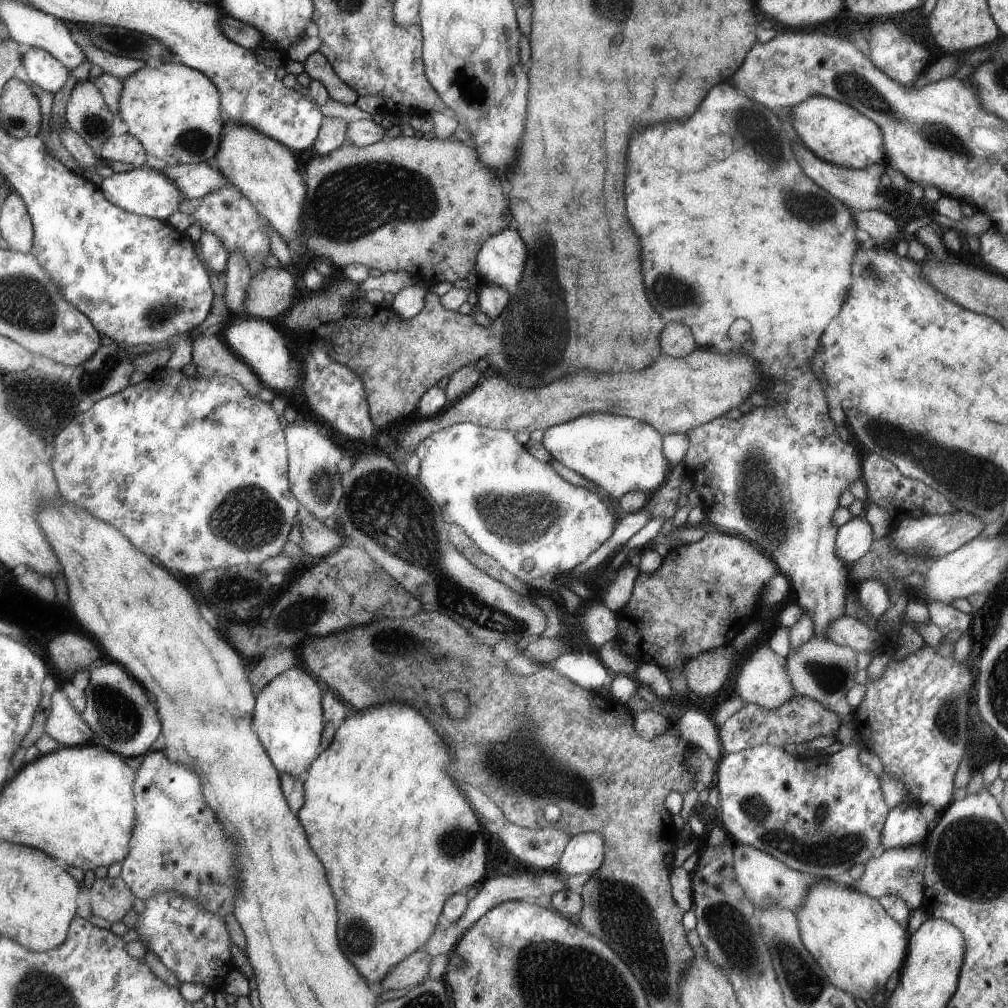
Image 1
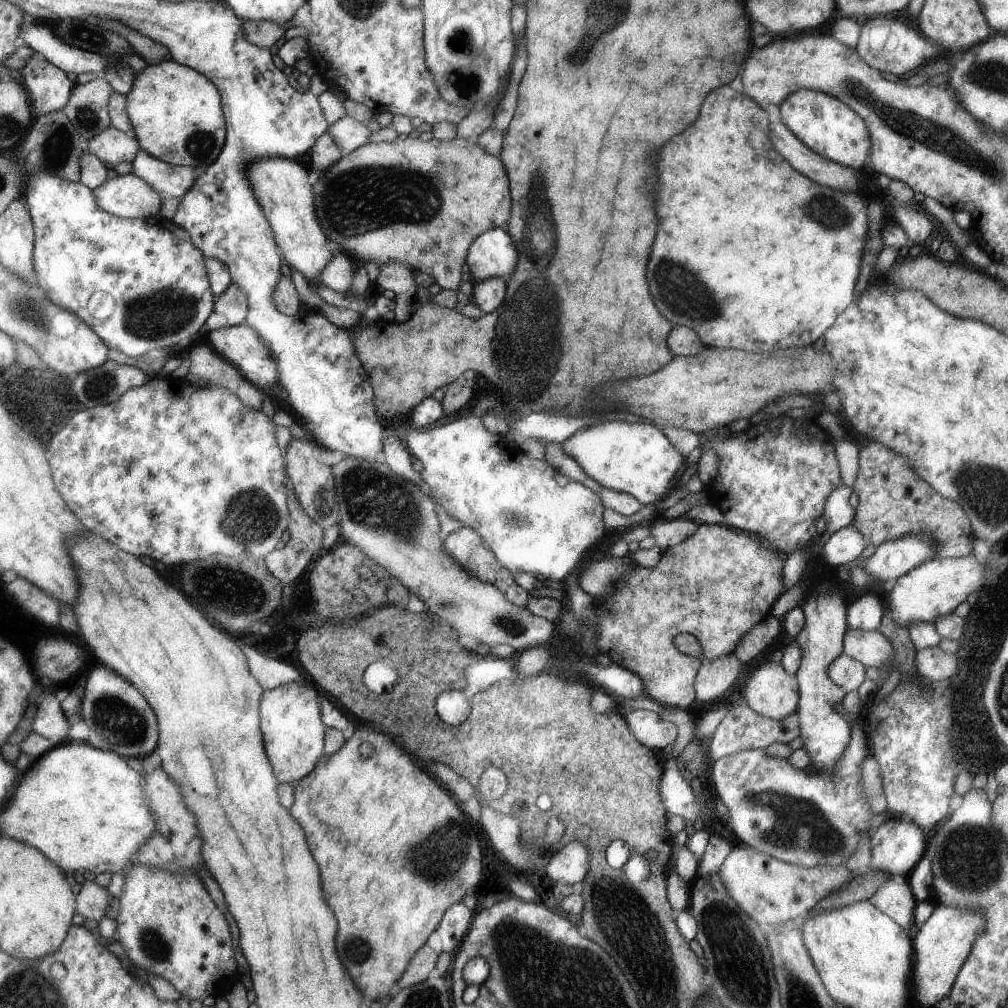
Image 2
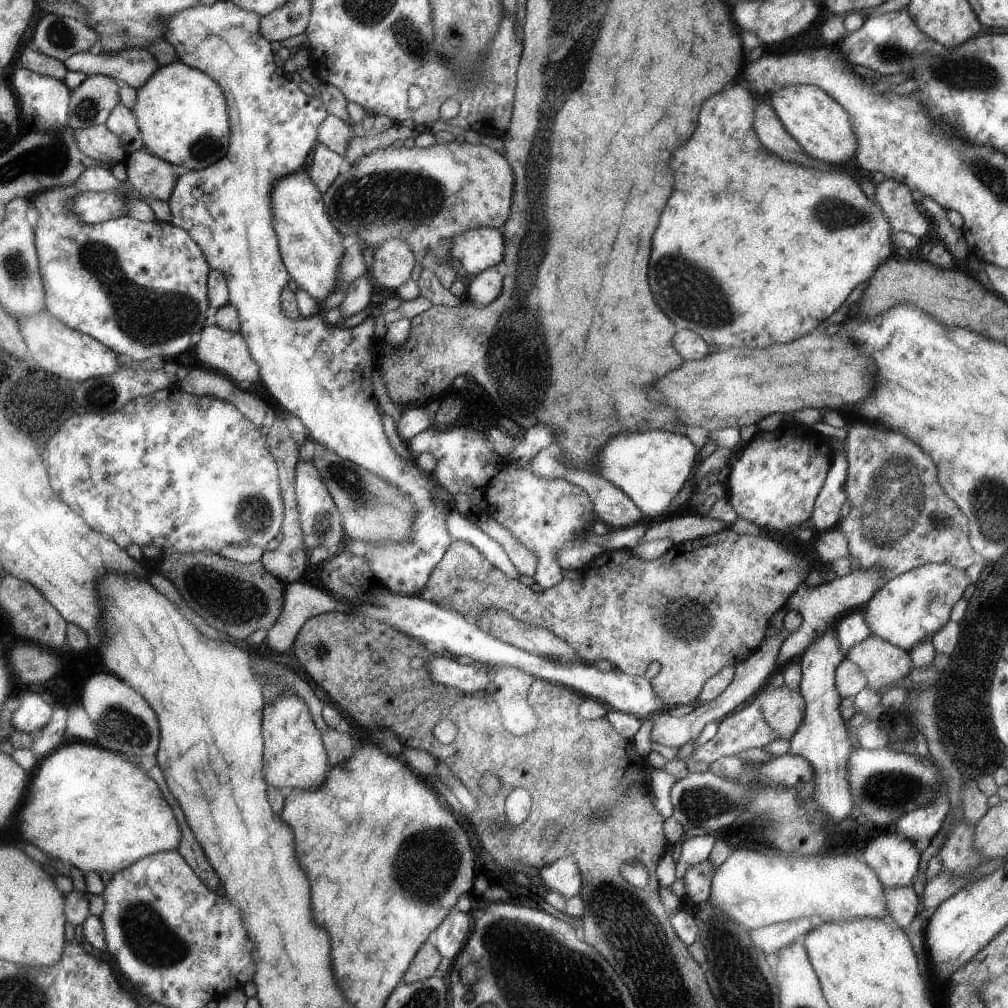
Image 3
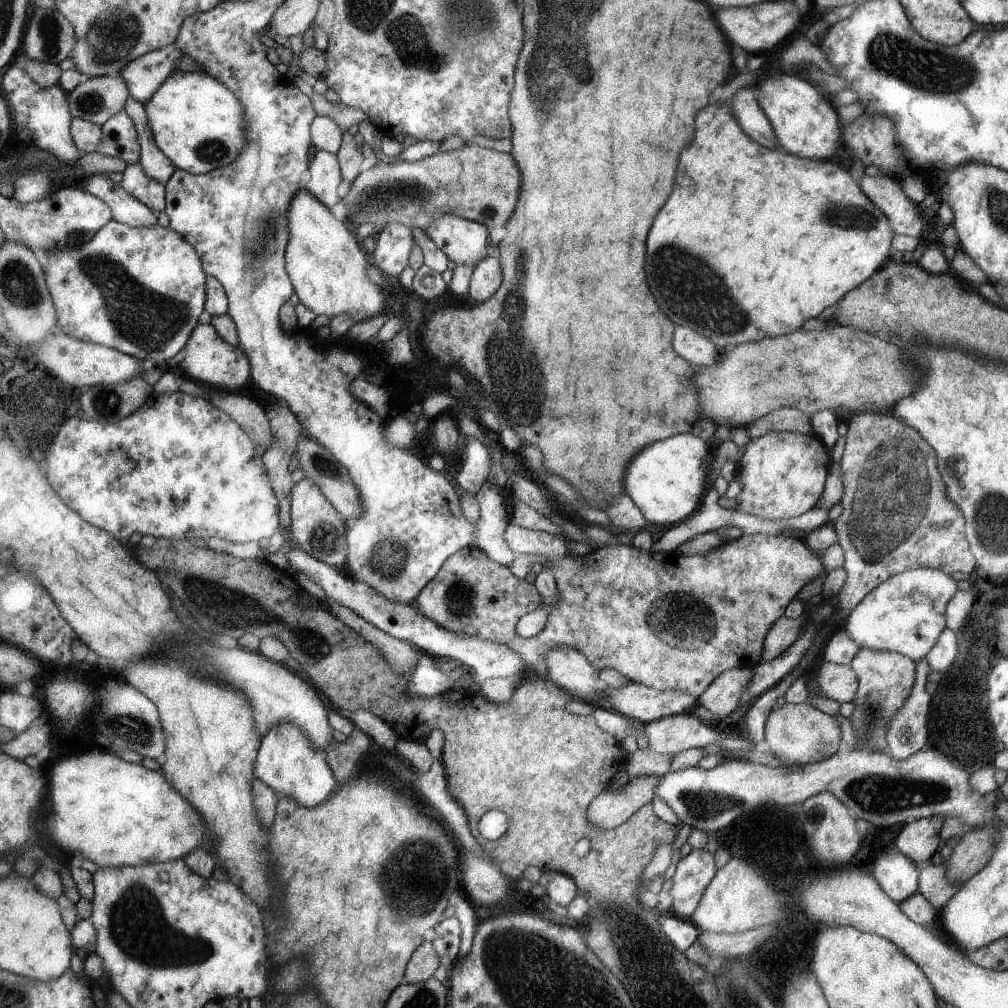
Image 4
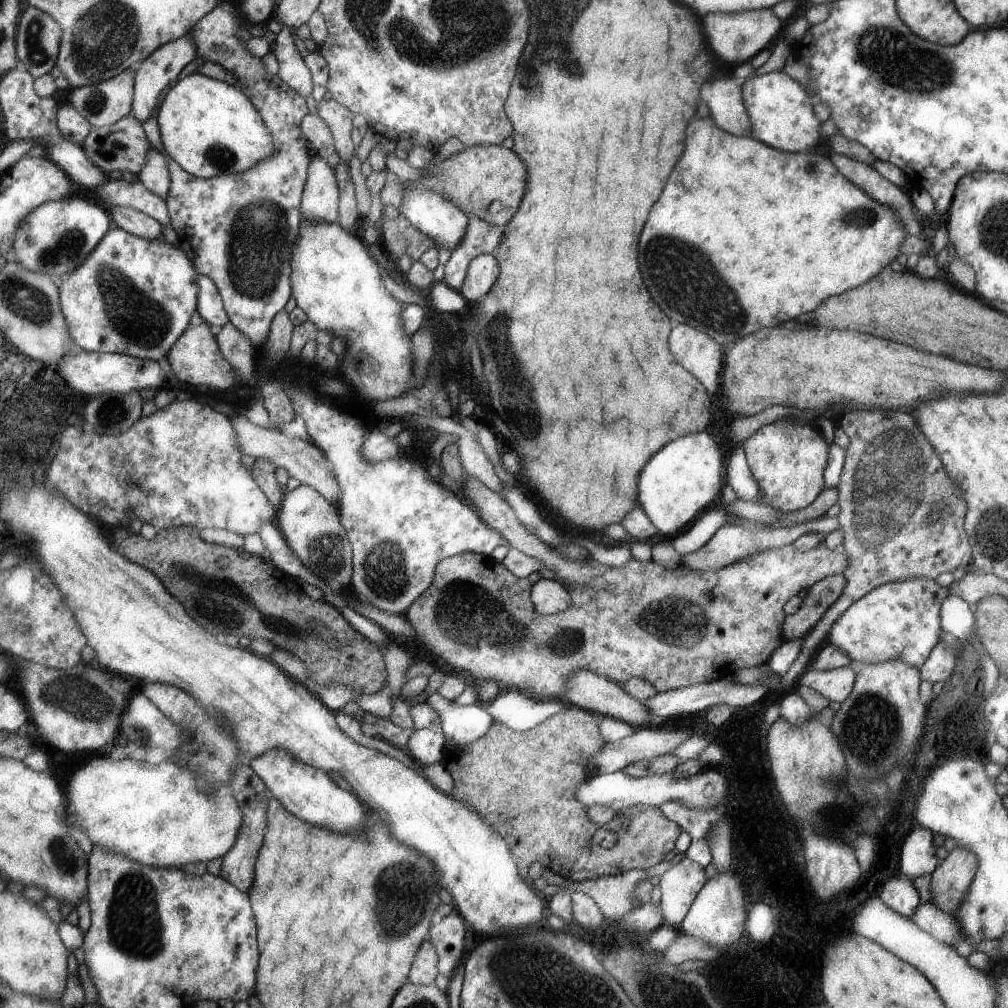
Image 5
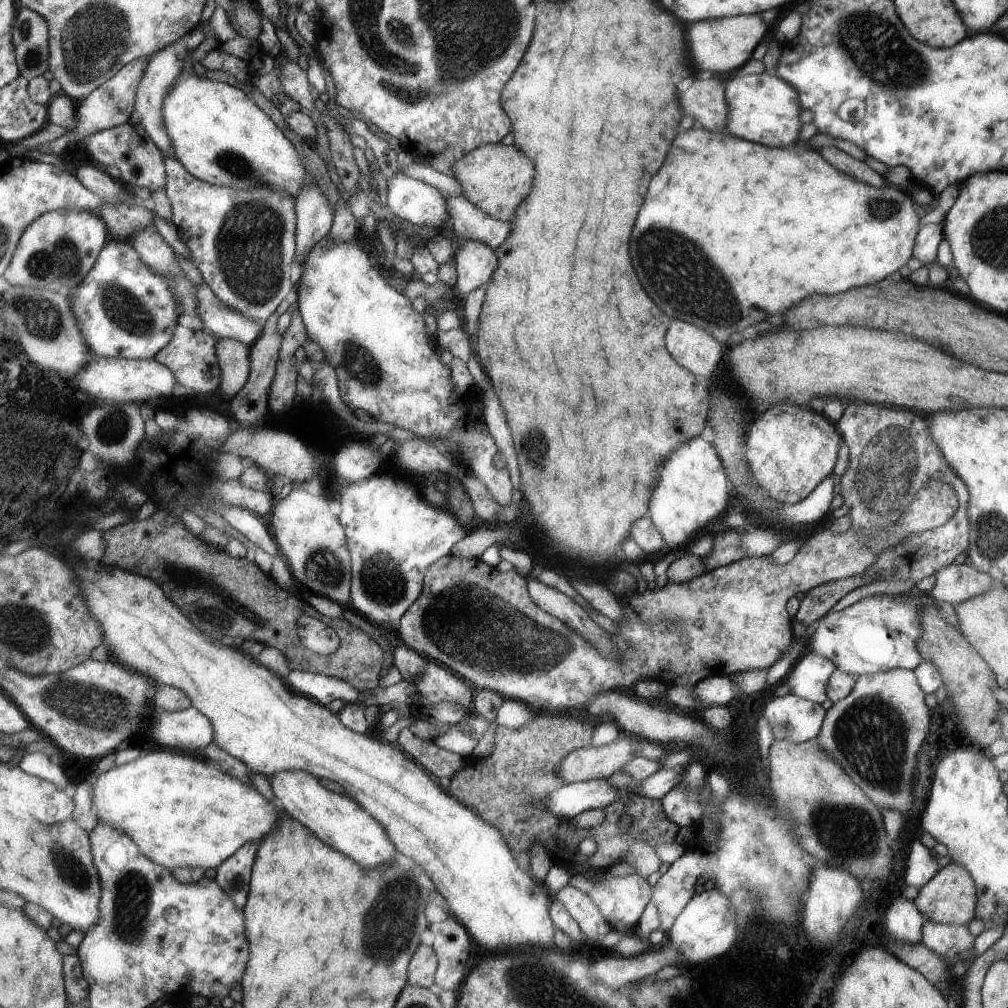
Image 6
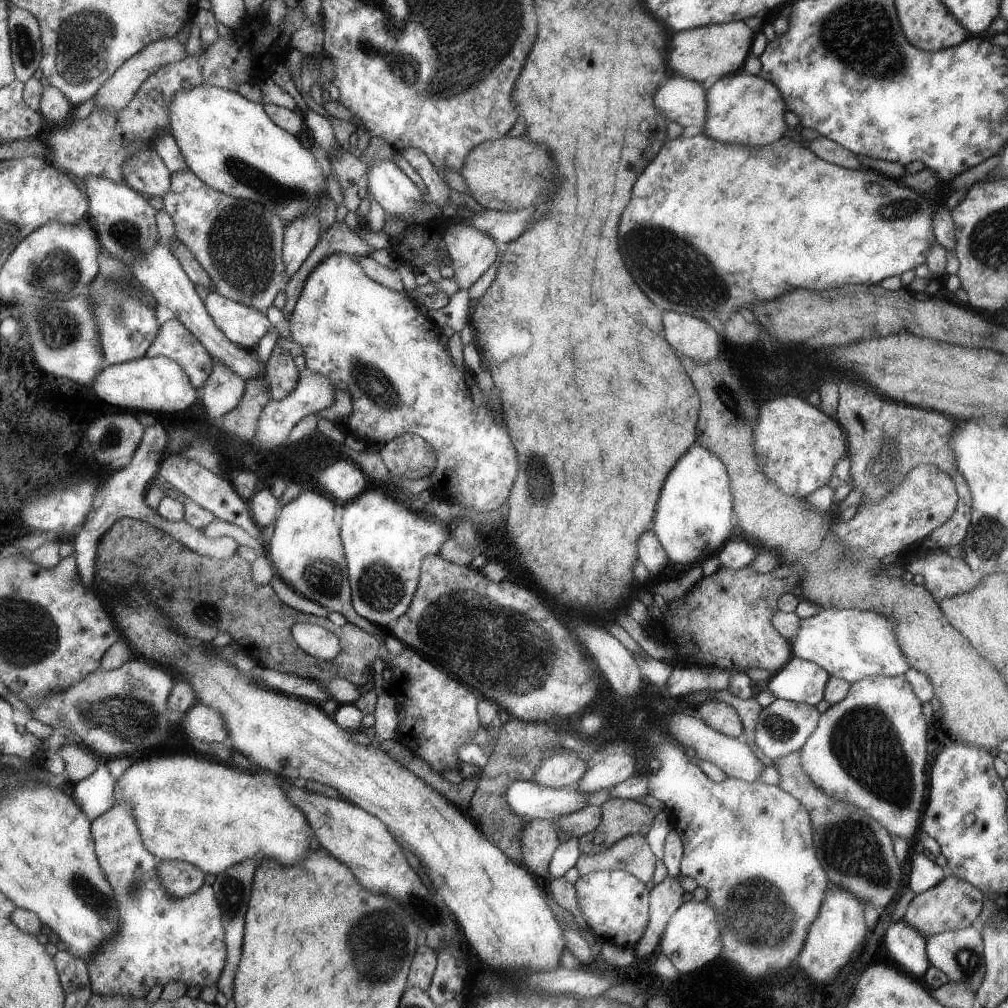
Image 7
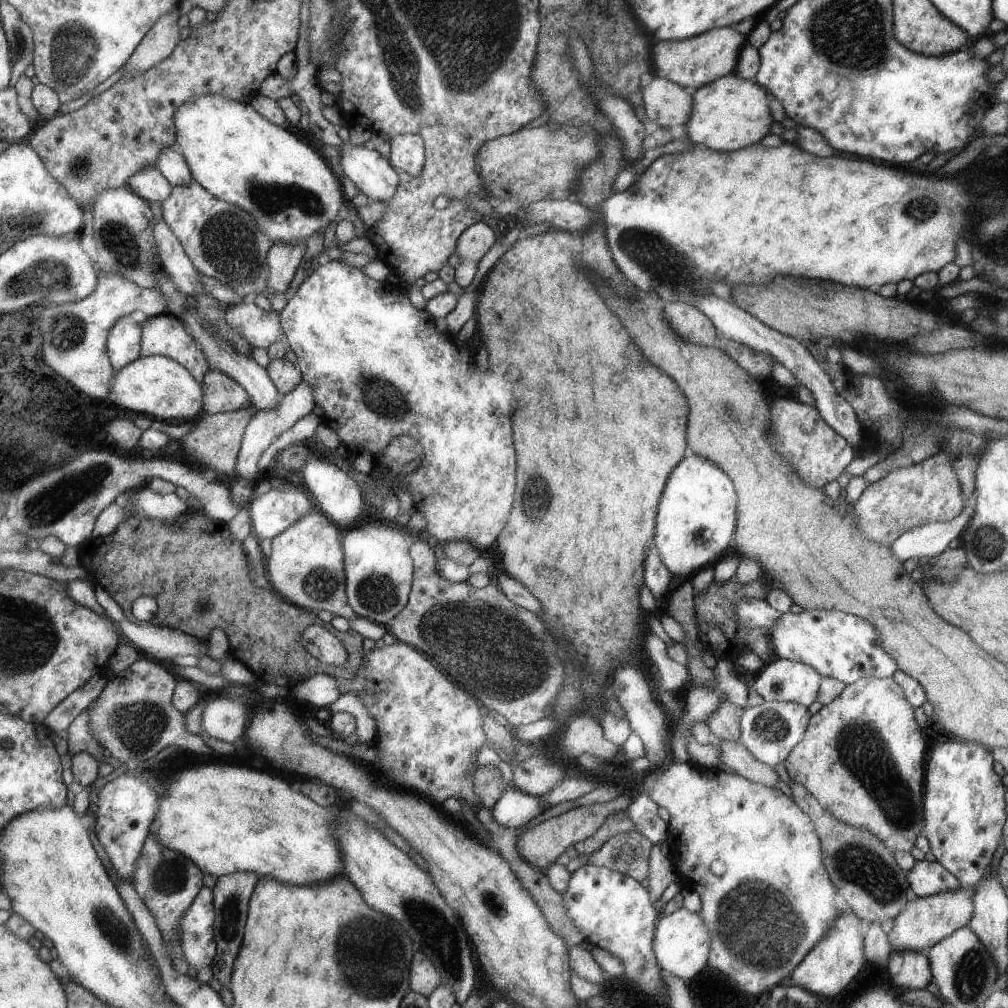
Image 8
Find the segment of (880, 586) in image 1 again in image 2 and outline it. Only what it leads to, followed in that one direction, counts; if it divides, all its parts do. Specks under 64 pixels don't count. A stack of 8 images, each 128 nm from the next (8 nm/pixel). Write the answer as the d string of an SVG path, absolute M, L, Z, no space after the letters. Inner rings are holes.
M867 592L847 608L847 629L878 631L886 609L884 600Z

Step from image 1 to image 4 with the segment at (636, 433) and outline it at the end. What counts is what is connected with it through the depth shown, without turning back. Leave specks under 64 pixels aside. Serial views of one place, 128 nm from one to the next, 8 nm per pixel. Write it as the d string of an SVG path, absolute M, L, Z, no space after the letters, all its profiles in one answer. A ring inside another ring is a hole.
M681 433L644 448L628 470L625 494L654 526L673 528L692 517L702 506L706 488L712 487L709 445L692 433ZM706 458L709 458L706 461Z

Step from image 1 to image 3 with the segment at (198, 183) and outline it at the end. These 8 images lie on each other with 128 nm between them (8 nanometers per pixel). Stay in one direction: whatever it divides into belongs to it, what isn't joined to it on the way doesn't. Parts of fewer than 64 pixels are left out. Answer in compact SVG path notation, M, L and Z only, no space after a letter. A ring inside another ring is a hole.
M138 148L125 160L127 179L136 192L146 198L168 200L176 186L172 164L154 156L147 148Z

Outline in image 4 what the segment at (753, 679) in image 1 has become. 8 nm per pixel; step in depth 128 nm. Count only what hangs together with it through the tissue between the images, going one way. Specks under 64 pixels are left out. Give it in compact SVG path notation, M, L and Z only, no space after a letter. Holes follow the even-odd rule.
M786 702L776 708L766 722L766 749L776 756L786 769L804 767L832 757L842 749L842 727L834 716L826 715L810 703Z

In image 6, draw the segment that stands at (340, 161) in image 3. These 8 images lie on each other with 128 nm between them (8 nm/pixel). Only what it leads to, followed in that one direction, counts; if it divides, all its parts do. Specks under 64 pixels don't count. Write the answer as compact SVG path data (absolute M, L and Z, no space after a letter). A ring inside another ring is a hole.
M313 183L295 197L297 216L296 248L300 264L306 261L308 254L326 239L334 219L334 208L326 192L320 185Z

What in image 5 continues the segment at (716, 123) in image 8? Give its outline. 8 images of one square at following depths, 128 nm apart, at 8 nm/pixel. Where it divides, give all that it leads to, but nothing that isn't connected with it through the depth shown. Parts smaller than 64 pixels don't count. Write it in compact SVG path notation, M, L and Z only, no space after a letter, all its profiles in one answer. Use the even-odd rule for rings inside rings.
M783 71L749 77L743 83L742 94L754 130L751 132L752 138L788 153L806 153L806 150L818 144L820 122L812 112L812 104L810 104L812 96Z

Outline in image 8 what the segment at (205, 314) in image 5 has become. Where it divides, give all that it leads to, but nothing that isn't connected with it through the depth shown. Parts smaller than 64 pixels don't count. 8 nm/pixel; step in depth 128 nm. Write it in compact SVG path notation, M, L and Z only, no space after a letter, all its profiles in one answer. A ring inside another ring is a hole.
M245 300L238 304L221 305L226 312L224 320L248 340L252 349L267 349L284 334L276 311L268 312Z

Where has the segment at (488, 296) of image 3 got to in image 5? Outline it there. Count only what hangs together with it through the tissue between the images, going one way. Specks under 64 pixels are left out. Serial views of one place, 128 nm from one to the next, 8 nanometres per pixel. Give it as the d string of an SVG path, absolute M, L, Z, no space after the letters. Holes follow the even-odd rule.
M494 254L476 256L467 269L466 279L459 294L467 301L476 303L478 298L486 297L496 284L501 270L498 270Z

